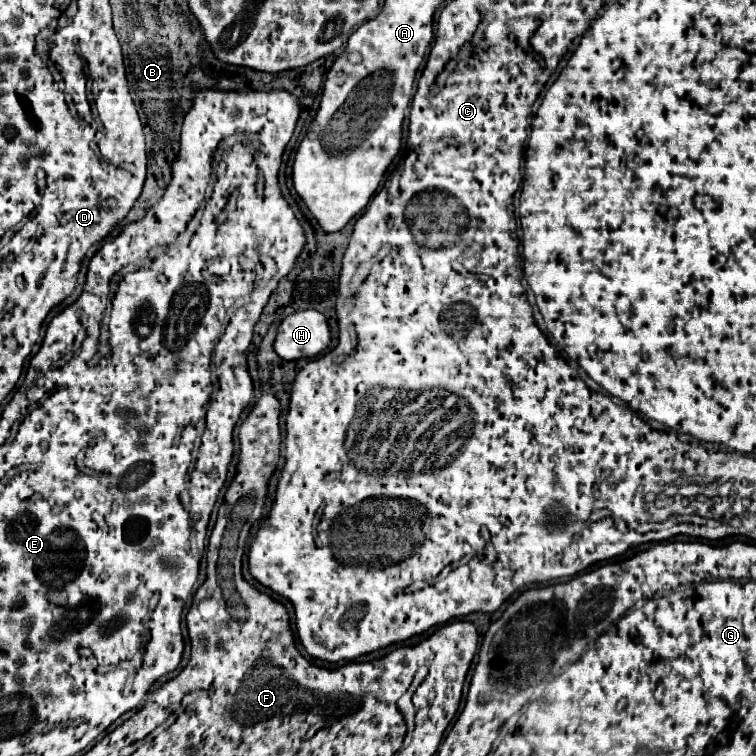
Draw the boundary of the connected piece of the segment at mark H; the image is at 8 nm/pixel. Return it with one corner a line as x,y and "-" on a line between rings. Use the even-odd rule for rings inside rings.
302,310
286,316
278,328
274,350
284,360
316,358
332,342
328,318
318,310

